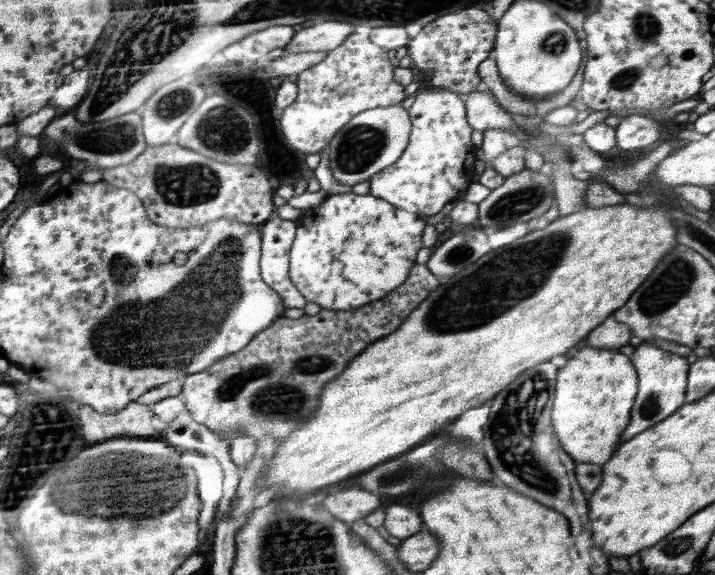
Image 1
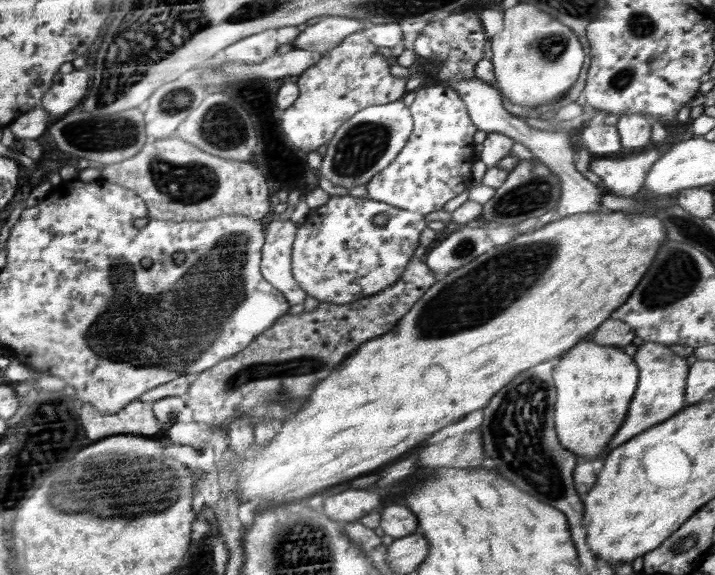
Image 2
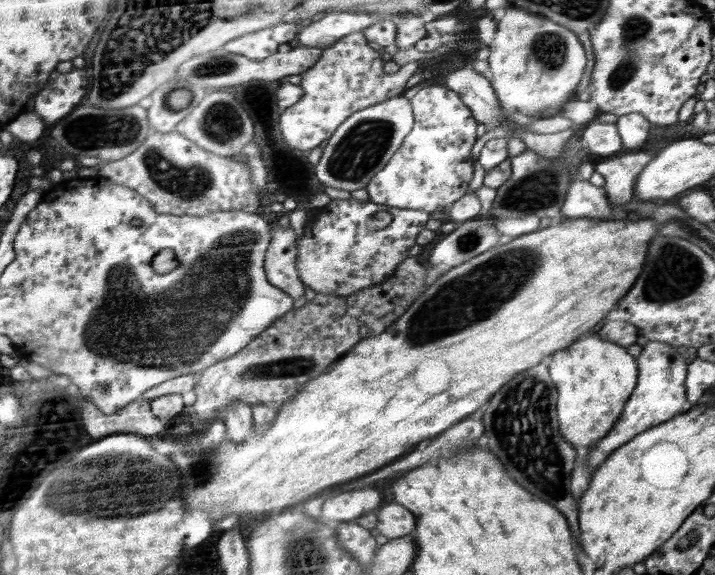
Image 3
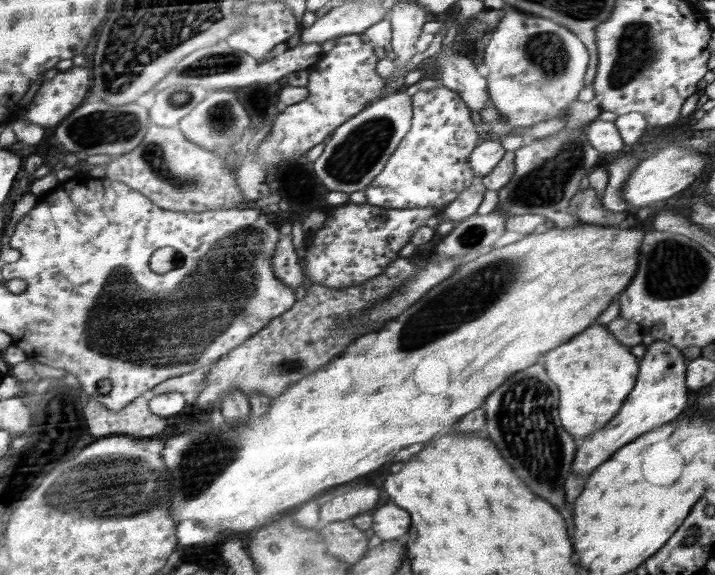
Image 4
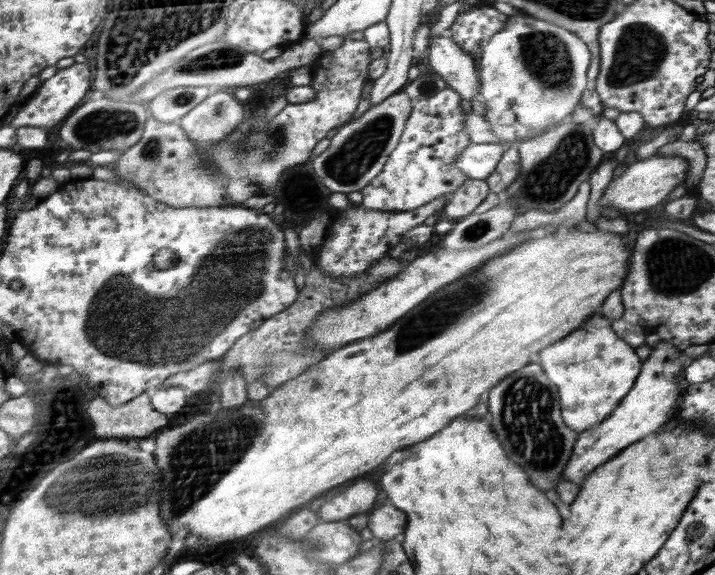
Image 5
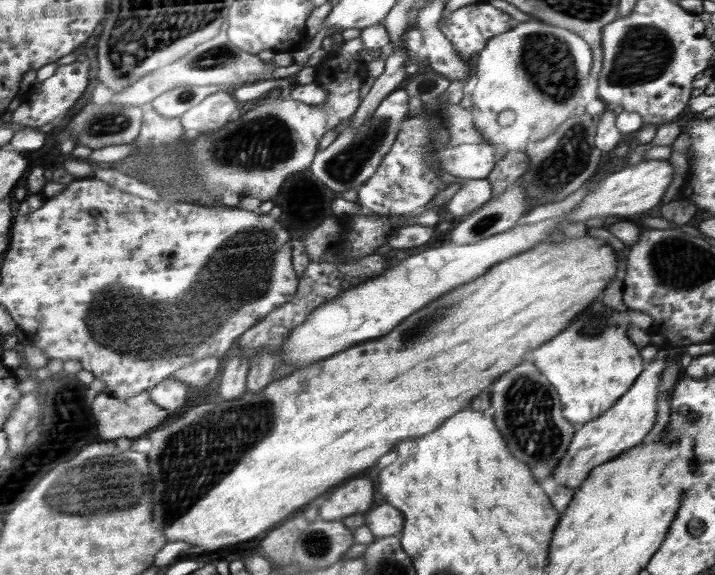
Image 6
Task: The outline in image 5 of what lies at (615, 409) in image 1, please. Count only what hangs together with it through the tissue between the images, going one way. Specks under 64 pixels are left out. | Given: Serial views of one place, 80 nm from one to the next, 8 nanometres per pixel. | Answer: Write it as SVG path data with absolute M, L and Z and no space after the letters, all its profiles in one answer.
M596 314L592 322L584 322L576 334L565 336L564 342L556 342L556 346L538 354L538 362L548 370L548 378L560 386L560 396L564 398L564 422L578 434L611 416L610 412L621 404L634 386L642 364L632 345L614 336L610 320L600 314Z

